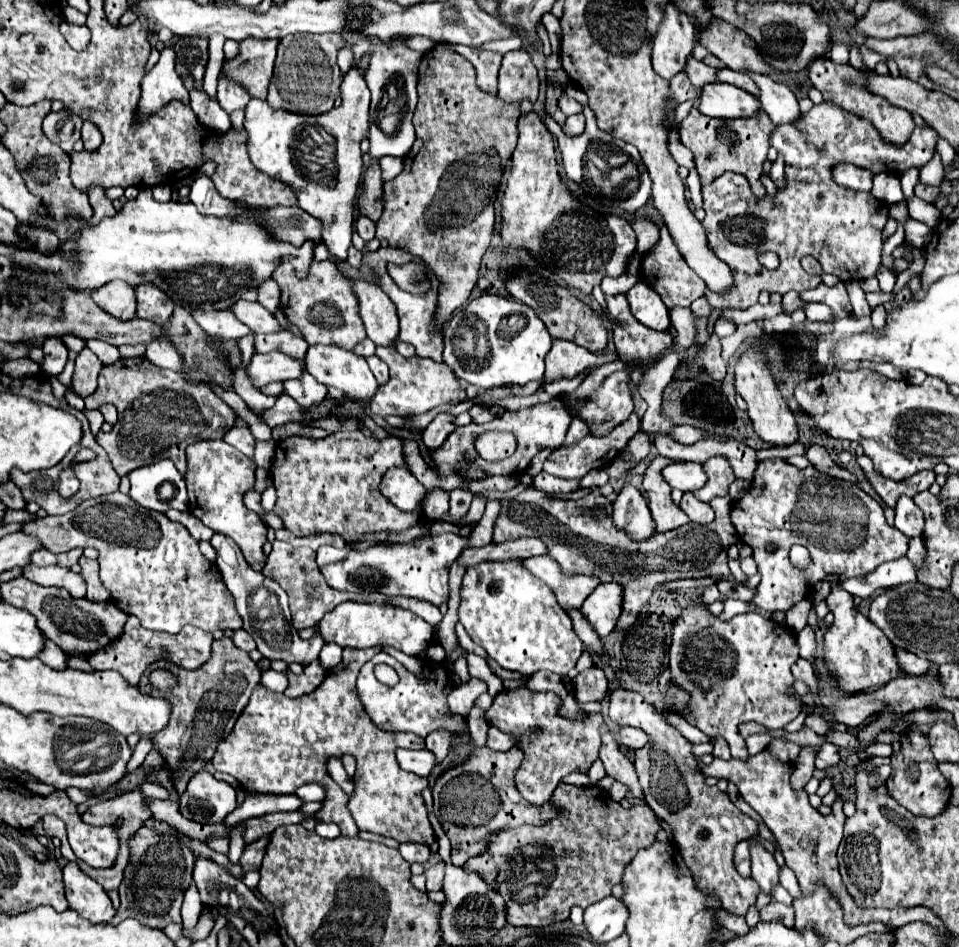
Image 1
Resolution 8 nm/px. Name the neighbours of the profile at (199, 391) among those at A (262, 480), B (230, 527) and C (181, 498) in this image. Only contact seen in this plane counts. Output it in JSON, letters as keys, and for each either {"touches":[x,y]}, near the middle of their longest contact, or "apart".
{"A":"apart","B":{"touches":[205,438]},"C":{"touches":[158,461]}}

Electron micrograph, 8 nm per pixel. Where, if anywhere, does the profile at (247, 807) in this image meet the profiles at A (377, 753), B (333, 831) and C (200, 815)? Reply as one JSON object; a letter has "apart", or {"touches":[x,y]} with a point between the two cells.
{"A":{"touches":[269,793]},"B":"apart","C":{"touches":[229,814]}}

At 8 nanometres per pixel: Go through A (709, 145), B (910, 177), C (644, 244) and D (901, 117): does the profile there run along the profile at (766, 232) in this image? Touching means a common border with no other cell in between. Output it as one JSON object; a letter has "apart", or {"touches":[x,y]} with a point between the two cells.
{"A":{"touches":[715,179]},"B":{"touches":[908,170]},"C":"apart","D":{"touches":[871,123]}}

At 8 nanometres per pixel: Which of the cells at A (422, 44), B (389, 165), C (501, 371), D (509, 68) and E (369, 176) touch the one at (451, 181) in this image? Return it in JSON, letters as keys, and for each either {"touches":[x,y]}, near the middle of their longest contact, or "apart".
{"A":{"touches":[428,49]},"B":{"touches":[398,173]},"C":{"touches":[450,317]},"D":{"touches":[507,100]},"E":{"touches":[383,202]}}

